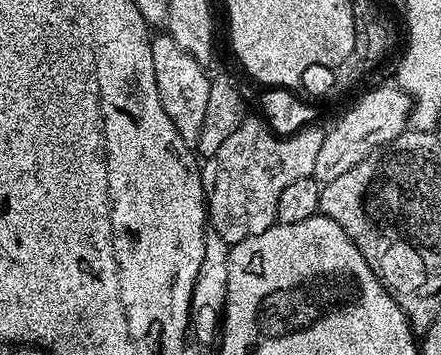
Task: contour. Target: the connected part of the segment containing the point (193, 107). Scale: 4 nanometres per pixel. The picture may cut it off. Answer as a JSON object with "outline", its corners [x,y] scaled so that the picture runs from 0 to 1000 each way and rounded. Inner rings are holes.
{"outline":[[[381,93],[356,96],[340,113],[342,161],[351,192],[351,239],[361,262],[363,293],[379,315],[379,330],[397,352],[399,369],[420,406],[440,411],[458,363],[469,276],[481,225],[465,211],[463,186],[435,163]]]}

